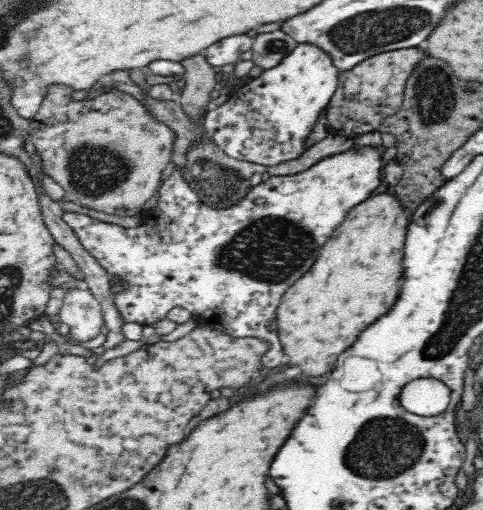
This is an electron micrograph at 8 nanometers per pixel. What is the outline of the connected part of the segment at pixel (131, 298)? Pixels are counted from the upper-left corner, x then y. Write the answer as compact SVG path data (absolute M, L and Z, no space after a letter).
M369 147L361 149L360 151L351 149L349 152L336 154L336 156L323 159L314 164L314 166L310 166L308 170L296 173L293 176L271 175L269 179L264 179L260 184L256 184L256 186L252 185L252 188L248 190L247 196L244 196L242 200L226 208L212 208L208 205L204 205L199 195L192 191L192 189L186 185L184 179L182 179L181 170L183 168L181 168L178 171L174 171L171 177L160 186L158 205L143 216L144 220L142 224L136 228L125 228L117 224L106 223L91 218L88 215L78 213L65 213L63 217L64 221L66 221L76 233L78 240L82 243L82 247L108 271L111 277L118 277L118 279L122 281L122 284L112 284L111 290L114 303L116 303L118 311L122 313L124 322L136 321L143 325L154 325L156 322L166 317L167 312L170 311L171 308L185 308L197 323L207 324L212 329L223 331L223 333L228 336L233 336L234 338L260 337L270 341L268 352L261 358L261 366L263 366L265 372L286 362L286 353L284 352L284 347L282 347L282 341L280 341L280 337L278 336L278 330L275 327L277 318L276 312L282 296L286 294L288 288L290 288L296 280L300 280L300 278L312 268L312 264L316 262L316 258L320 255L323 244L330 238L330 234L344 222L351 208L364 202L370 197L370 193L382 184L381 172L385 164L382 158L383 149L383 147L380 149Z

